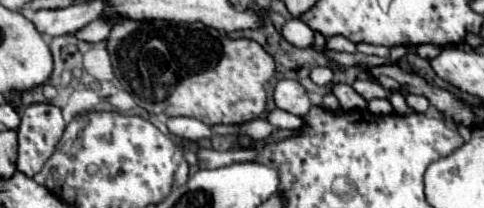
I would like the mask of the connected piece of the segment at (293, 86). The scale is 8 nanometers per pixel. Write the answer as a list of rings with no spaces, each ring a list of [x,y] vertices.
[[[283,79],[277,83],[275,91],[273,91],[273,99],[275,99],[275,105],[283,111],[289,111],[293,115],[307,115],[309,109],[313,107],[305,87],[297,81],[291,81],[291,79]]]

